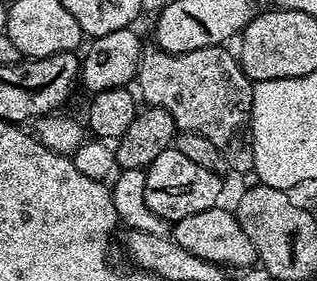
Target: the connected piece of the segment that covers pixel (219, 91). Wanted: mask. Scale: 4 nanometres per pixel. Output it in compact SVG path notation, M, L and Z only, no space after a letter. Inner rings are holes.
M151 44L144 49L139 58L139 73L137 75L137 94L146 105L165 108L169 116L173 116L176 127L180 131L188 130L205 136L225 156L228 167L232 171L243 174L254 171L253 136L251 135L251 113L253 112L253 83L245 76L239 66L238 57L227 51L226 45L206 46L184 54L170 54Z

